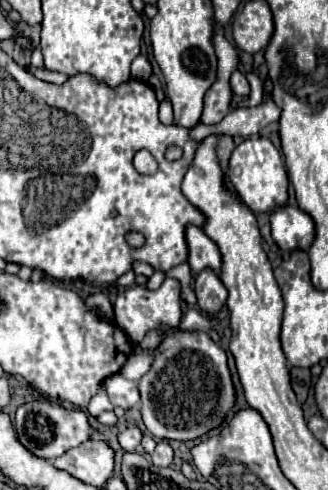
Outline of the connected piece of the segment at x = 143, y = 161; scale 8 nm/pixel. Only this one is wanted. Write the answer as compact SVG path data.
M139 150L135 154L135 158L133 158L133 166L135 166L135 170L139 174L153 174L155 168L157 168L157 164L155 164L155 160L153 160L149 150Z

